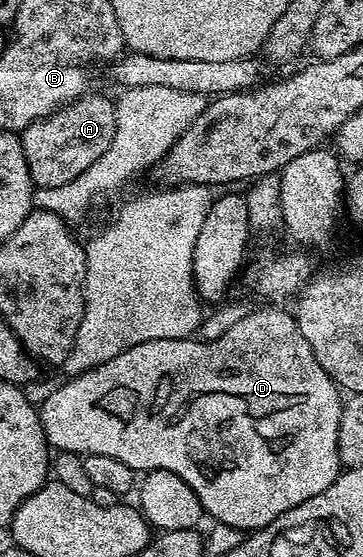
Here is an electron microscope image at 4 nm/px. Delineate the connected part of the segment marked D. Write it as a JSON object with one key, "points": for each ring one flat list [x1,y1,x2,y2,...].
{"points":[[282,306,255,307,246,317,231,326,215,341,199,338,173,340,160,338,152,342,140,342,87,372,79,372,69,377,67,384,54,388,40,404,38,416,46,431,46,440,51,449,58,452,74,452,79,456,88,454,108,454,112,458,132,466,135,474,152,471,171,471,177,478,182,478,196,492,205,515,211,520,219,520,230,528,239,528,242,534,257,532,259,528,268,526,280,514,300,506,300,502,308,502,308,498,316,498,316,494,324,494,332,482,340,475,342,459,338,453,338,431,342,417,343,393,334,379,316,362,316,354,312,354,312,346,308,346,304,334,300,334,300,326,294,320,293,311,285,312]]}

